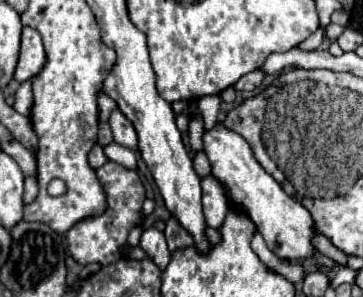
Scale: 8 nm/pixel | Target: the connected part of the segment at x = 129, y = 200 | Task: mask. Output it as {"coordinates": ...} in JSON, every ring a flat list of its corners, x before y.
{"coordinates":[[107,161,95,173,107,195,107,209,101,215,87,217,87,219,79,221,77,225,73,225,67,231,67,243,69,243,69,251,71,251,73,259,79,261,81,265,99,263,105,267,123,257,121,249,125,247,127,237,115,237,115,235,127,235,135,225,141,223,141,203,145,199,145,189,143,189,143,183,139,181,139,175,135,169,127,169,113,161]]}

